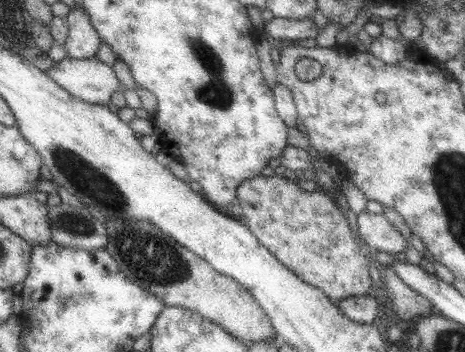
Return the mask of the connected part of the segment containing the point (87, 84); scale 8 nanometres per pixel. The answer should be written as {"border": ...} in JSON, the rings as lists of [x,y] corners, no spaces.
{"border":[[[65,58],[53,64],[47,75],[65,91],[83,101],[108,106],[115,90],[122,89],[115,71],[98,59]]]}

